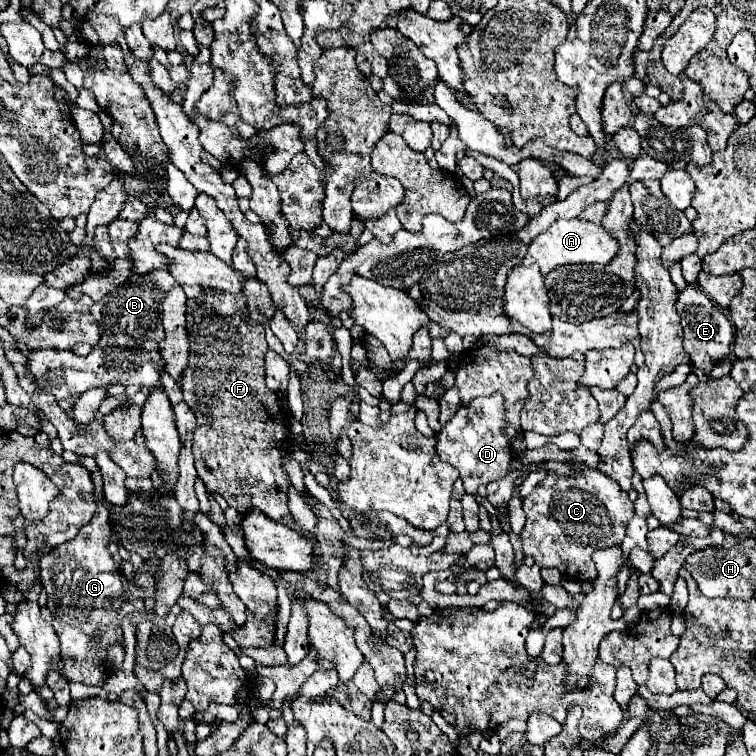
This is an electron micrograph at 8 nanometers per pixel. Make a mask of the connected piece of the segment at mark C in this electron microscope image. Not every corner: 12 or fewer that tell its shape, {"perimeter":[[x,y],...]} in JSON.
{"perimeter":[[579,461],[523,499],[525,555],[569,579],[621,545],[635,513]]}

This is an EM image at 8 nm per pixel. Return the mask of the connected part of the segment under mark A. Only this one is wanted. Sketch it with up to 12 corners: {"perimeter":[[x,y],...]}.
{"perimeter":[[557,219],[523,265],[607,265],[619,241],[601,223]]}

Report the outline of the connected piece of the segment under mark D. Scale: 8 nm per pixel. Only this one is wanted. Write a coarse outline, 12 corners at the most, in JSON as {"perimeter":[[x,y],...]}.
{"perimeter":[[503,395],[475,397],[437,433],[469,495],[511,465]]}

